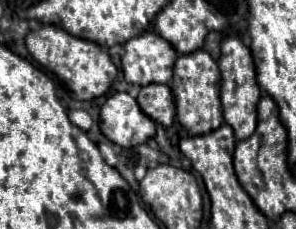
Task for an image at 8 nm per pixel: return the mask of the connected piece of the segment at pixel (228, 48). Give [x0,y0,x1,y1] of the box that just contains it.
[219,36,259,140]

